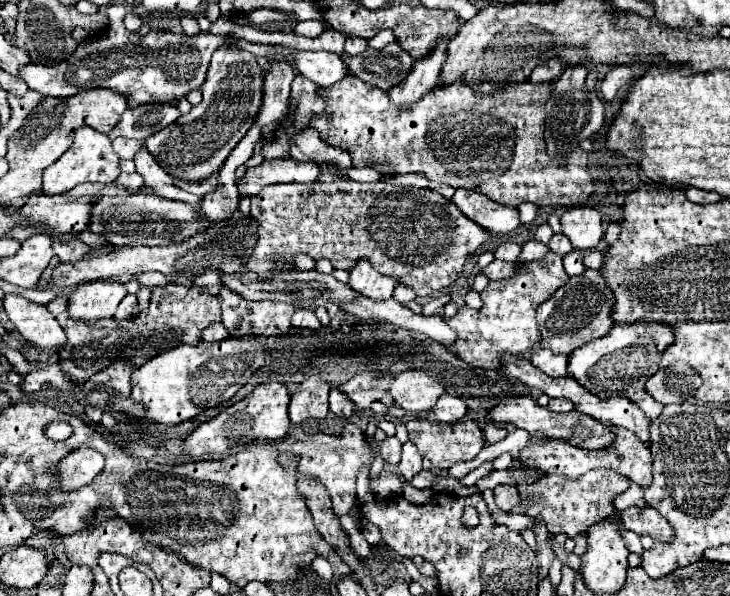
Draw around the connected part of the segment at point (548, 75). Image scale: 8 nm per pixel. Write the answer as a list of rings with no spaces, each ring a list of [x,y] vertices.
[[[552,58],[552,60],[548,60],[546,64],[534,68],[532,74],[530,74],[530,80],[534,80],[534,84],[552,82],[552,80],[562,72],[562,68],[564,68],[564,64],[562,64],[558,58]]]

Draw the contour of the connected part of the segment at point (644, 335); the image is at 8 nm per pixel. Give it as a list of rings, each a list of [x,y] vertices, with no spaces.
[[[616,324],[606,338],[592,340],[570,354],[570,376],[598,398],[626,396],[638,402],[648,396],[644,384],[658,372],[660,356],[668,344],[672,344],[672,328],[664,324]]]

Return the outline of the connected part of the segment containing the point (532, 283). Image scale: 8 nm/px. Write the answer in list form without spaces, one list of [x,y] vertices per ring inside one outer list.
[[[548,252],[542,260],[534,260],[528,264],[518,264],[516,274],[490,282],[484,288],[484,308],[472,310],[462,306],[454,318],[448,320],[448,326],[458,332],[454,354],[472,364],[474,368],[496,370],[500,366],[502,352],[512,356],[522,356],[526,350],[534,348],[541,341],[536,310],[542,302],[546,302],[562,284],[566,284],[570,276],[562,266],[562,258],[554,252]]]

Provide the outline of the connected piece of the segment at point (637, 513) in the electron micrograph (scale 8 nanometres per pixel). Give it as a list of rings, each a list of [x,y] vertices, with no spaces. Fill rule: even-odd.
[[[628,508],[620,512],[620,522],[626,530],[632,530],[640,536],[652,536],[656,542],[672,542],[674,530],[666,522],[666,518],[660,512],[654,512],[654,508]]]

